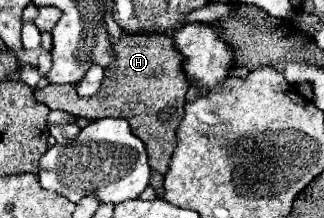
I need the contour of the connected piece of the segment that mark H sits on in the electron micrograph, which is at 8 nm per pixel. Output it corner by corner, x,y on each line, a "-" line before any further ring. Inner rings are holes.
126,34
112,46
116,60
106,68
99,92
92,98
80,98
76,86
48,84
34,90
34,98
50,110
64,110
88,120
96,118
124,118
132,132
144,142
150,166
166,174
172,150
176,146
176,128
184,116
184,96
190,88
182,70
182,54
176,52
174,42
166,34

